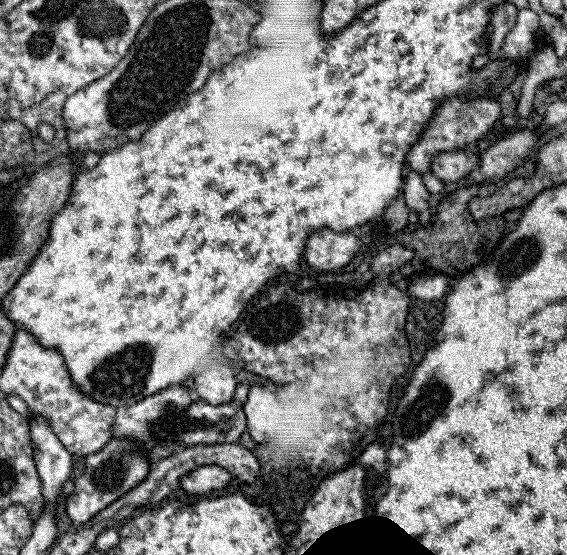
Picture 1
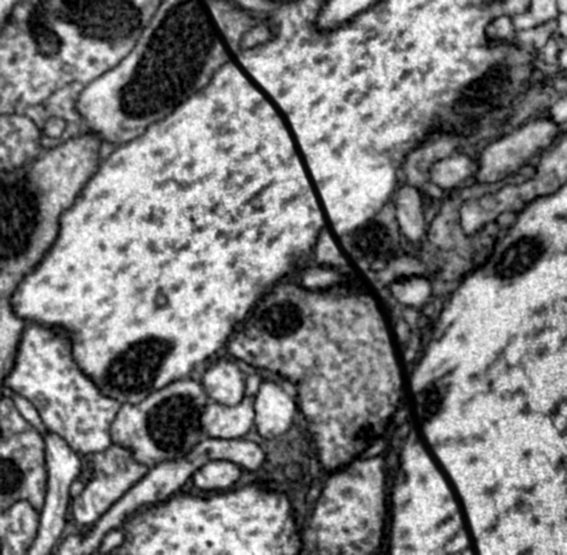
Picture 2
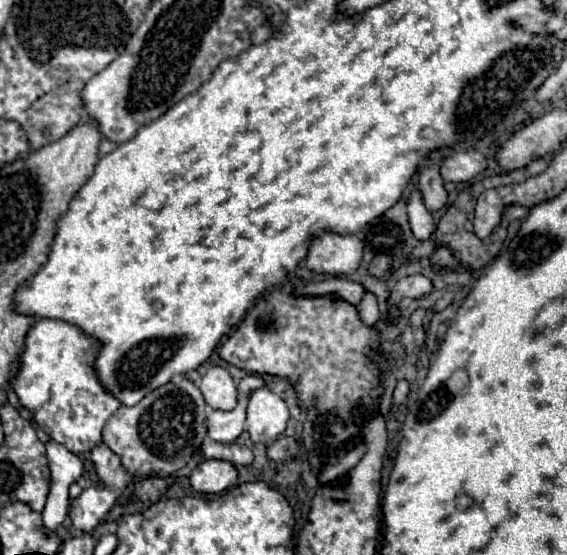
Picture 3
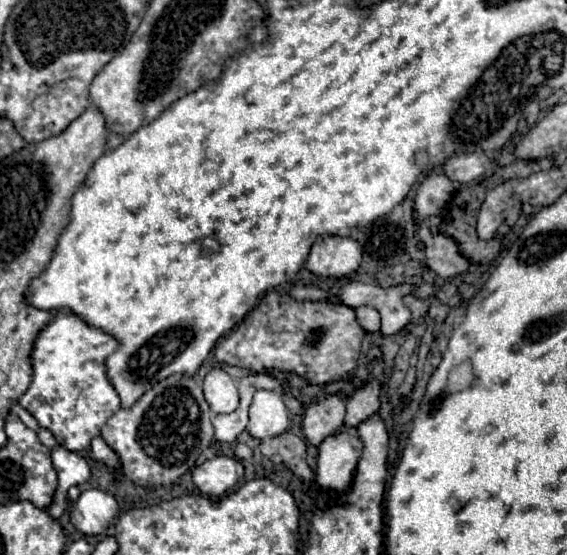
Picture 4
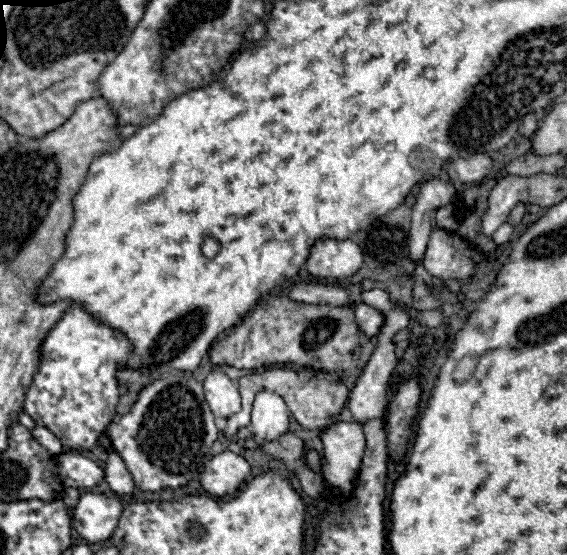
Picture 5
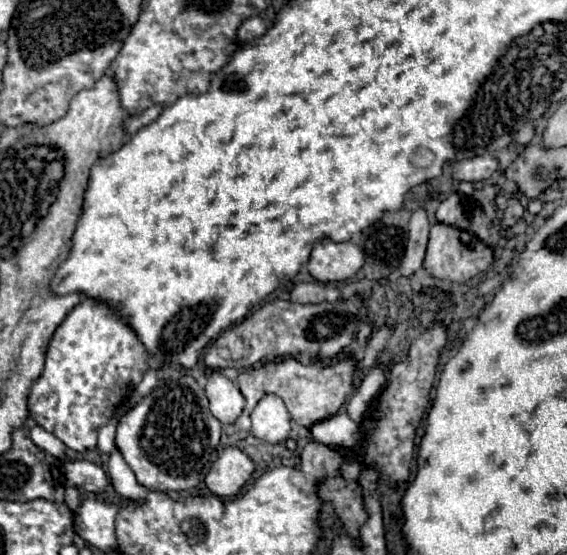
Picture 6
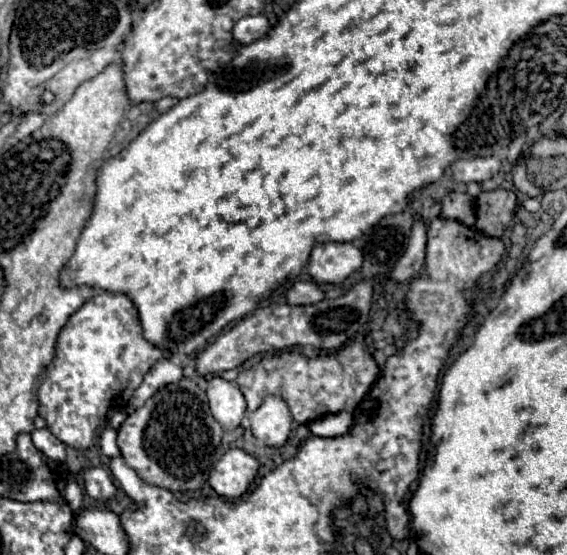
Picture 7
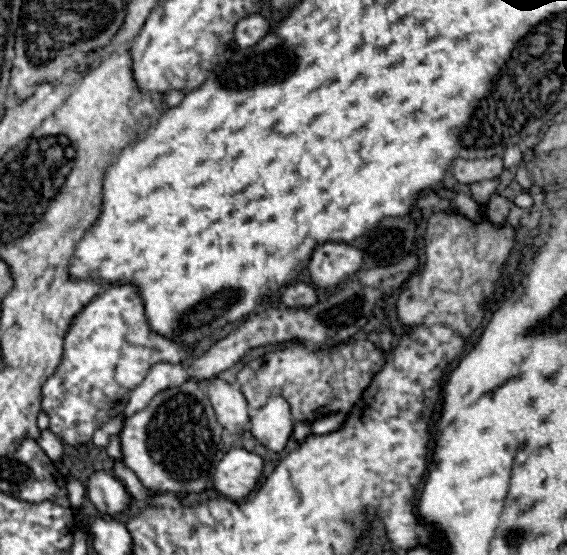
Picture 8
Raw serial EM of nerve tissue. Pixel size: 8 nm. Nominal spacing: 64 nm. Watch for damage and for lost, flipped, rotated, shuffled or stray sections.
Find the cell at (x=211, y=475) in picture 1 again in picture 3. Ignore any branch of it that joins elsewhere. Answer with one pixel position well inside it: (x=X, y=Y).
(x=213, y=477)

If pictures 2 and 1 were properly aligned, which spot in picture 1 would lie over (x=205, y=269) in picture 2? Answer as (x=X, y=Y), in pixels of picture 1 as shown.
(x=199, y=272)

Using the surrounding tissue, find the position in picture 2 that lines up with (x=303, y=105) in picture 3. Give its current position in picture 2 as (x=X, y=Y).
(x=292, y=111)

